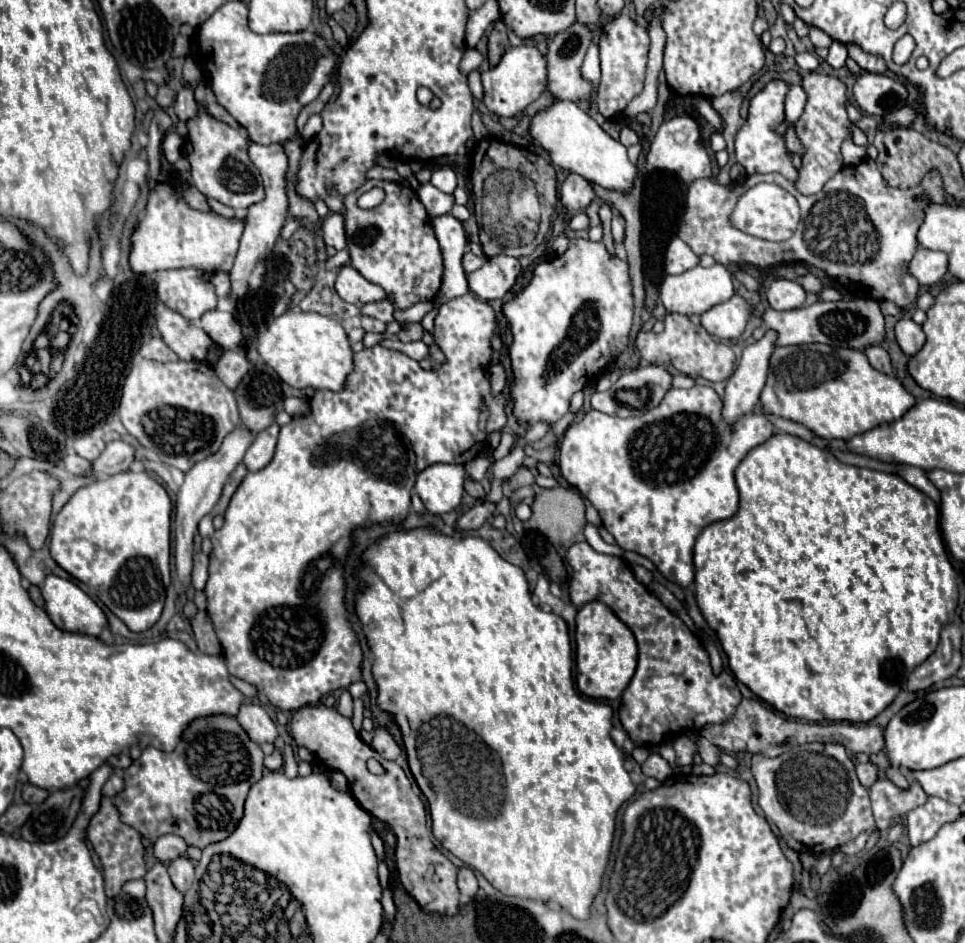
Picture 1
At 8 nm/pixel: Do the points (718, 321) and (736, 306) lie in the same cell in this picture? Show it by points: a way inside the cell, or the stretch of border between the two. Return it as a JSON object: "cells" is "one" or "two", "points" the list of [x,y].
{"cells":"one","points":[[724,309]]}

